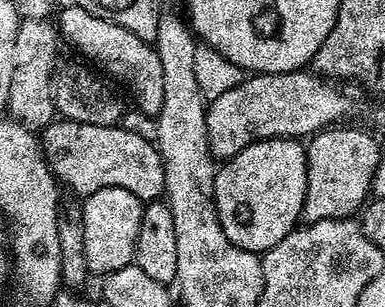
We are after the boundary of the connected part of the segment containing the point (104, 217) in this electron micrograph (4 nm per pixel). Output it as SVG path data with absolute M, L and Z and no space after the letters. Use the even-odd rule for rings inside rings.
M104 187L82 201L84 255L91 274L105 275L131 265L136 251L136 235L140 233L143 204L124 187Z

